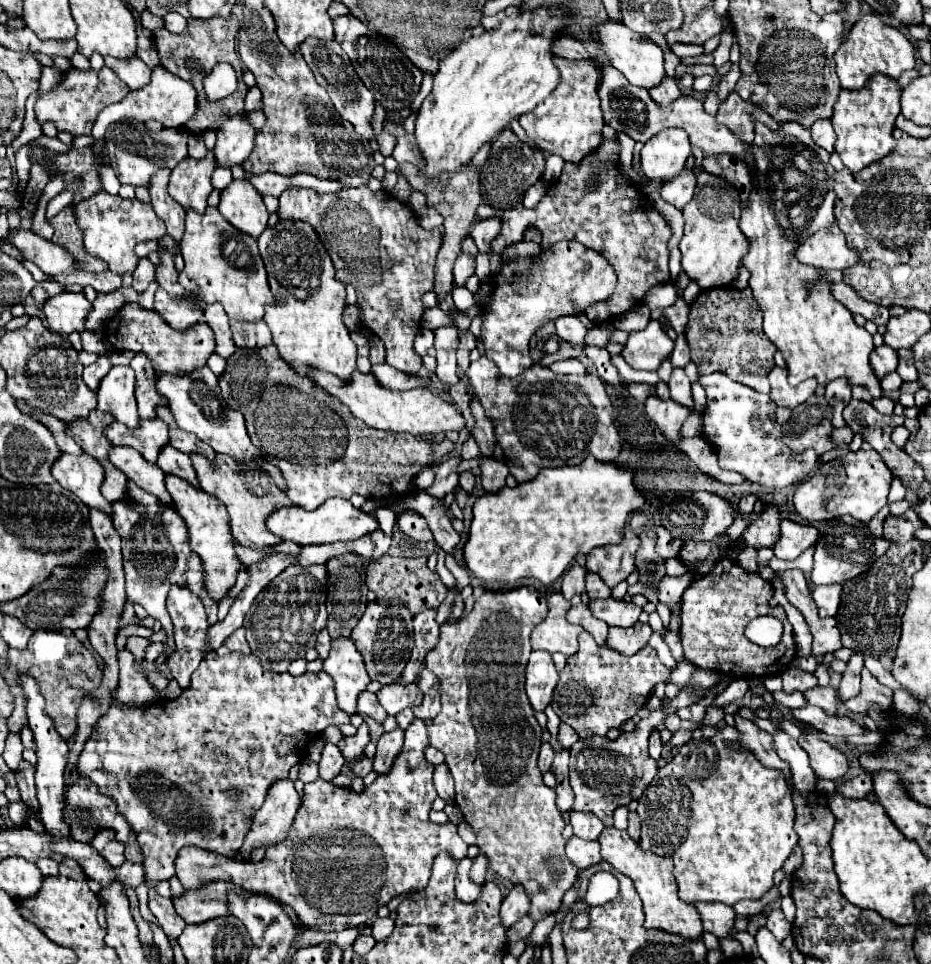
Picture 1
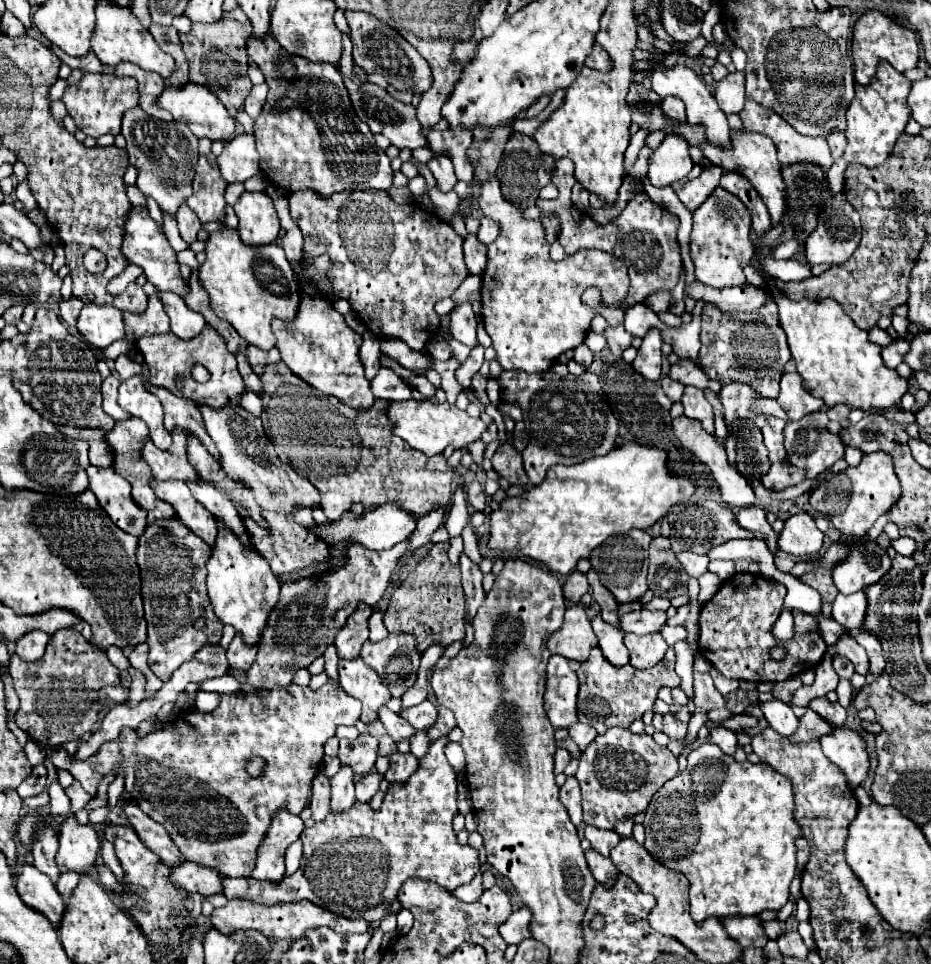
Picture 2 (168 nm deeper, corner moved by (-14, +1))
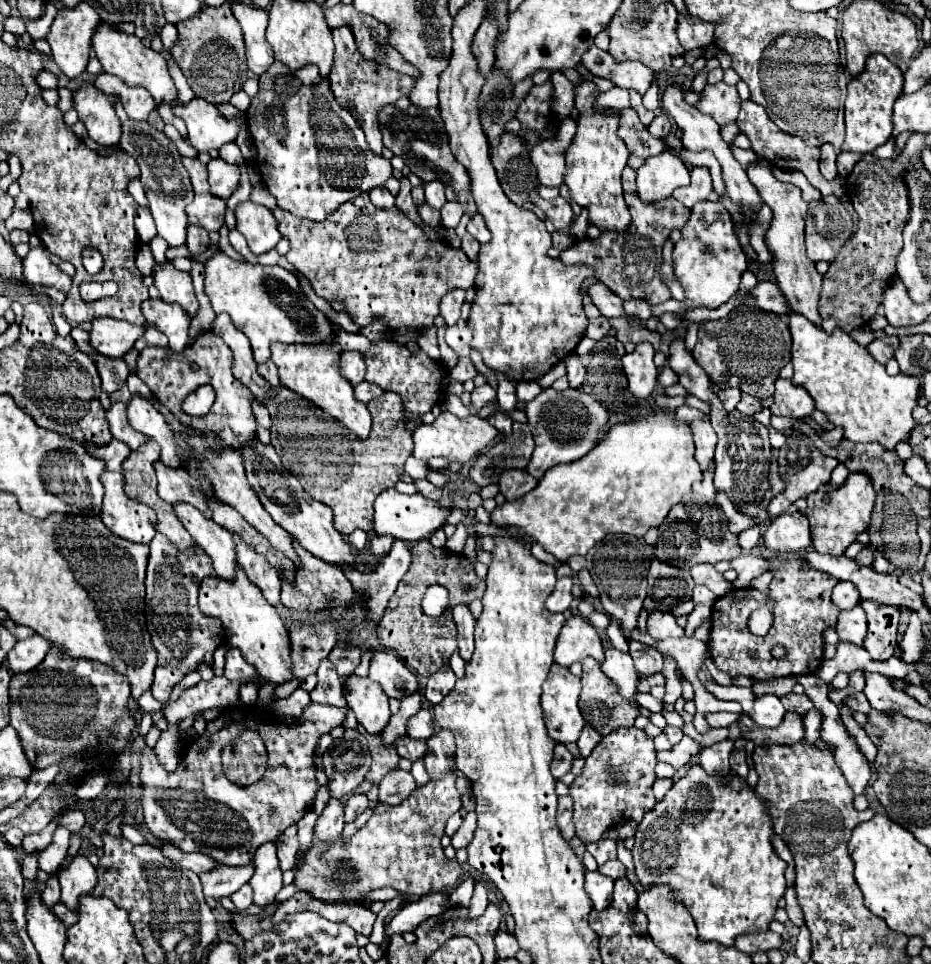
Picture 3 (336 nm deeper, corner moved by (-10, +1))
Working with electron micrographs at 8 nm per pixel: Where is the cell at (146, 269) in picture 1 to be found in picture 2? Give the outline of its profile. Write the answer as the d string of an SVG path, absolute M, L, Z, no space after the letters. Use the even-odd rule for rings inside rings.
M154 290L154 294L148 296L148 308L144 314L136 312L124 312L124 326L126 326L126 338L134 342L134 338L142 334L154 334L154 332L168 332L168 316L164 312L164 306L160 302L160 292Z

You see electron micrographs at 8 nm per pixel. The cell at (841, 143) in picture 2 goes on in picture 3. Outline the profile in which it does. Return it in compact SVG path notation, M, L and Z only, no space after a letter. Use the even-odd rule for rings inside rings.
M822 146L822 158L820 158L820 172L826 180L834 180L838 176L836 170L836 154L832 150L832 146Z

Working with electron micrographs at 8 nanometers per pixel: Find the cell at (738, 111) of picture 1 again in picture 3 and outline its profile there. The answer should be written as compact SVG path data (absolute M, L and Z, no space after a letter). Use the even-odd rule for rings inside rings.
M742 102L742 110L740 110L740 116L738 116L738 126L740 126L740 132L746 134L752 142L752 150L766 158L768 162L772 162L774 166L778 168L784 168L784 170L800 170L808 182L818 188L822 192L822 196L844 196L846 194L846 186L844 186L844 180L842 178L836 178L836 180L824 180L824 176L820 174L818 170L818 162L820 162L820 148L810 148L810 146L804 146L804 142L800 142L800 138L792 138L790 134L784 134L780 130L776 130L776 124L768 118L768 114L764 112L762 106L754 104L754 102Z

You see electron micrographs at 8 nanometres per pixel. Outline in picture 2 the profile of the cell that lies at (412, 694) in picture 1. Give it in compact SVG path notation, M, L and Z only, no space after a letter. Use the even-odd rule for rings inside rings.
M426 698L426 700L420 702L418 706L400 710L400 716L402 716L404 720L408 720L414 728L426 730L428 726L432 726L432 722L436 722L436 706Z

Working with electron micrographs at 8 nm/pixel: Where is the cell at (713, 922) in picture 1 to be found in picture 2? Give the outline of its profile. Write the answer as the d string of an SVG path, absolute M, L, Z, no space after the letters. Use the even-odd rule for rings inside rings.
M730 916L730 918L722 918L722 926L724 930L728 930L728 936L738 942L742 948L748 946L758 946L762 948L768 938L760 926L760 918L758 916Z

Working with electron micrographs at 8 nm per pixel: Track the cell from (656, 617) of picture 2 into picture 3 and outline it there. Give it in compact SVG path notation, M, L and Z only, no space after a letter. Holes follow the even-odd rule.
M654 610L648 616L648 634L656 640L664 640L664 638L680 638L684 636L684 630L676 624L676 618L672 614L660 614L660 610Z

